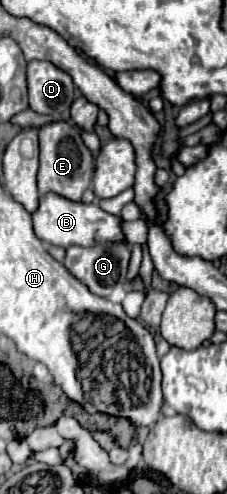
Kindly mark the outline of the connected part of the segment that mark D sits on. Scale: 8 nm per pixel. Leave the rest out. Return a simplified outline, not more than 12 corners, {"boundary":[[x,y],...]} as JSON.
{"boundary":[[51,61],[27,67],[29,107],[63,119],[75,85]]}

